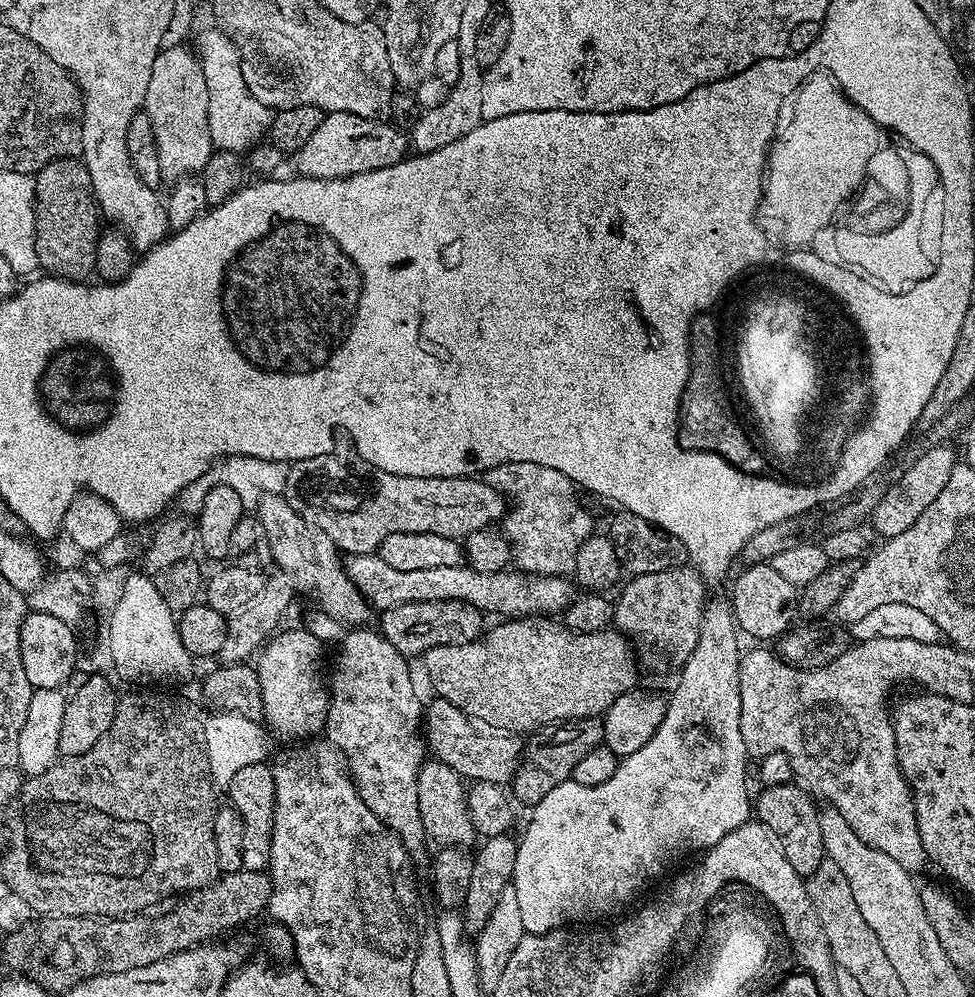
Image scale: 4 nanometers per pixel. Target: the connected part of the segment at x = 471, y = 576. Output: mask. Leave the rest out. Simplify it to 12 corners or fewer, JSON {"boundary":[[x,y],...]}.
{"boundary":[[378,554],[346,571],[377,610],[457,600],[496,618],[548,618],[578,595],[563,576],[394,570]]}

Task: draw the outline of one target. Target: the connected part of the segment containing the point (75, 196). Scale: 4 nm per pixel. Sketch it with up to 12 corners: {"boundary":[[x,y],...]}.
{"boundary":[[83,159],[36,182],[40,268],[84,282],[102,213]]}

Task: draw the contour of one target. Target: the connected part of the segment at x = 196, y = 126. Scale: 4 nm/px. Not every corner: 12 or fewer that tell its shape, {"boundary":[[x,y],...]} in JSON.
{"boundary":[[160,49],[143,111],[160,174],[203,173],[214,145],[199,55]]}

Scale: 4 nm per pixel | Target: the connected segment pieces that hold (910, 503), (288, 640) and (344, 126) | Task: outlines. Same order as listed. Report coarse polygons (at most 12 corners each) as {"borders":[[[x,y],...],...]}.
{"borders":[[[944,442],[884,491],[870,517],[877,537],[910,530],[958,463]],[[280,630],[254,667],[263,723],[289,741],[323,733],[325,645]],[[329,112],[294,153],[301,177],[341,180],[409,152],[395,124]]]}

